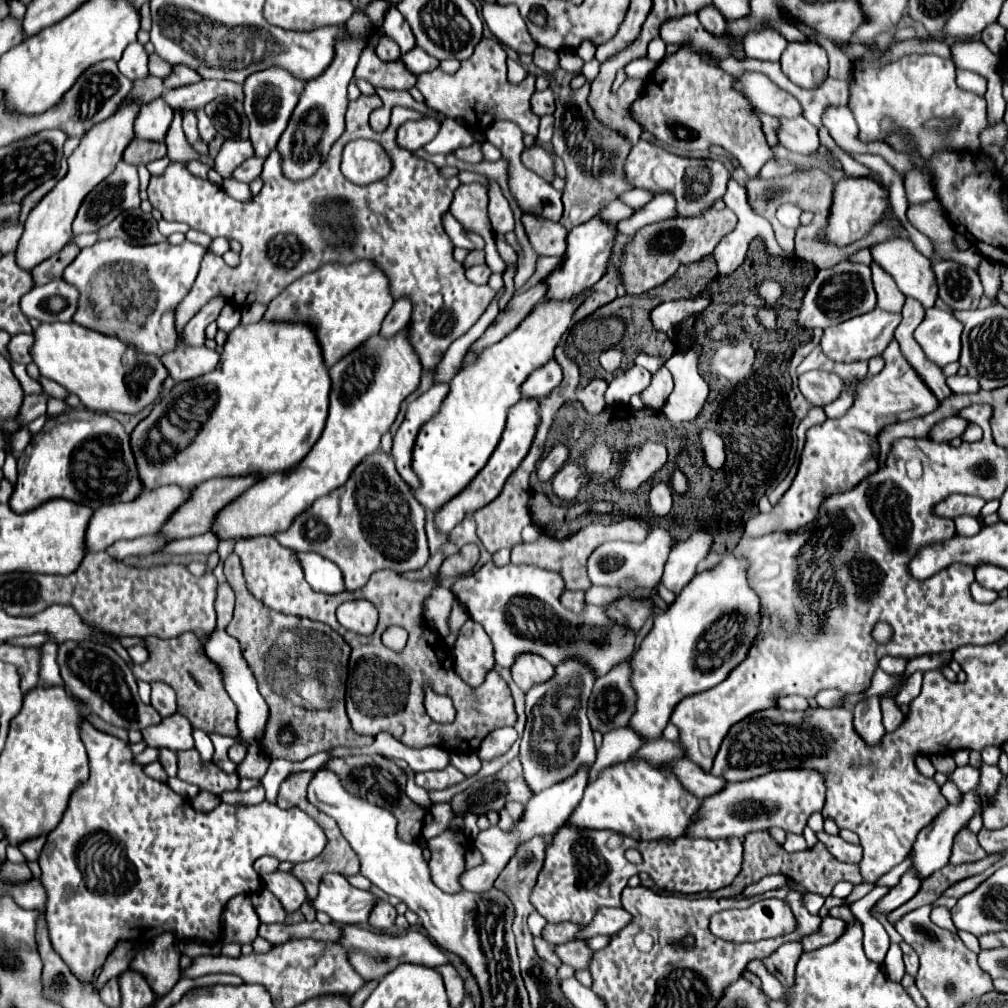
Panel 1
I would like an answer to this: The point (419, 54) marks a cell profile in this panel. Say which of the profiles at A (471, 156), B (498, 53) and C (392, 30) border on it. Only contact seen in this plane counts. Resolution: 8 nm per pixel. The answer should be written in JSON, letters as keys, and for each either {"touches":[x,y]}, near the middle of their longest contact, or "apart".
{"A":"apart","B":{"touches":[427,71]},"C":{"touches":[410,50]}}

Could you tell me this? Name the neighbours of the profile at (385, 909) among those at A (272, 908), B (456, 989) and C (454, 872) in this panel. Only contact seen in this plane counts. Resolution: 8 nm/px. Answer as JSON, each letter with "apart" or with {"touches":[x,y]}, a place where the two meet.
{"A":"apart","B":"apart","C":"apart"}

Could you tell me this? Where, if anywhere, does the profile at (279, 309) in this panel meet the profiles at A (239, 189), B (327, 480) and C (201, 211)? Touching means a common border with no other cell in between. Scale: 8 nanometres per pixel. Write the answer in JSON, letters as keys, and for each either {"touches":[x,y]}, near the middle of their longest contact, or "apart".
{"A":"apart","B":{"touches":[355,348]},"C":{"touches":[343,264]}}

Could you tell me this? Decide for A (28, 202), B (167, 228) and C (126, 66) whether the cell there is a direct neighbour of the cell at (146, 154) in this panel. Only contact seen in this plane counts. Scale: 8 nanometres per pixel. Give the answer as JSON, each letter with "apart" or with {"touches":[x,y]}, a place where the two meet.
{"A":"apart","B":"apart","C":"apart"}

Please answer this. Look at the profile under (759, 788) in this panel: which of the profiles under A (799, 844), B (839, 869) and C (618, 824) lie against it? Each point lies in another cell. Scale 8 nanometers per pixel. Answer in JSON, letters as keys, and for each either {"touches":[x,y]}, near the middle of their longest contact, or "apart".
{"A":{"touches":[795,833]},"B":{"touches":[753,831]},"C":{"touches":[700,816]}}

